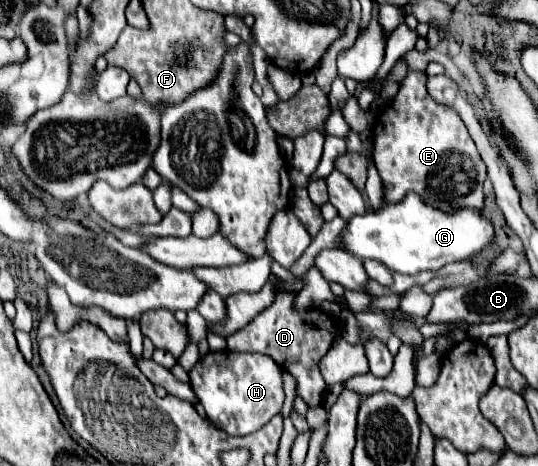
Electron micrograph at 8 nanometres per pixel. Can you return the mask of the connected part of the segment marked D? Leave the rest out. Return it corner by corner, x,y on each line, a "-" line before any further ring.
269,274
269,280
277,288
275,302
263,312
259,312
245,328
227,336
227,346
233,352
261,352
271,356
285,372
289,372
295,378
297,396
301,396
309,408
317,408
321,406
321,398
327,390
327,384
317,364
323,358
323,354
329,350
329,346
339,338
341,334
339,322
319,308
295,310
293,302
297,294
293,290
285,290
283,282
275,274

